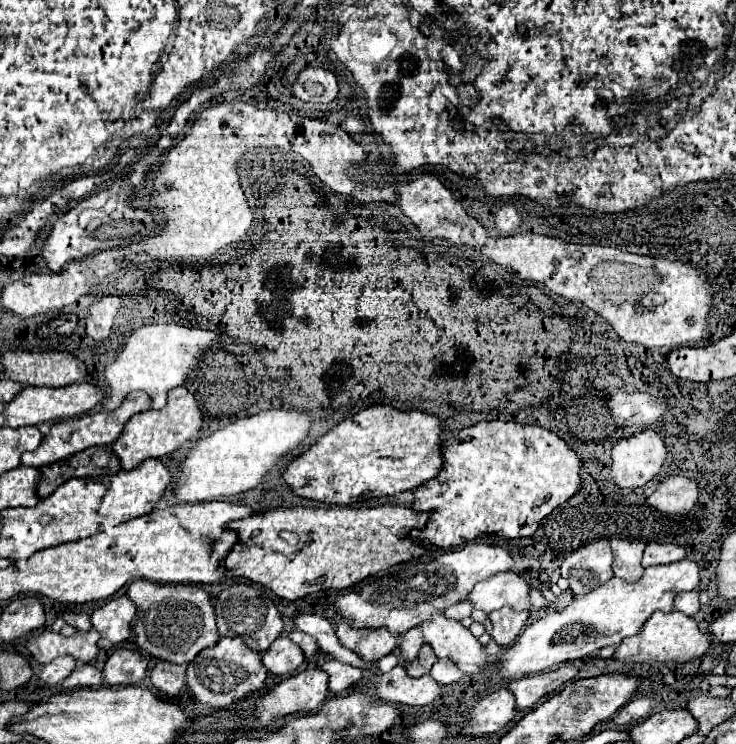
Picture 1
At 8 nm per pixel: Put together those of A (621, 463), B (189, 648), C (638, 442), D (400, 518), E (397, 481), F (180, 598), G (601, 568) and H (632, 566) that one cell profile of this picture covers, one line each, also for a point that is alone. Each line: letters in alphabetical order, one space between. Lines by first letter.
A C
B F
D
E
G
H

